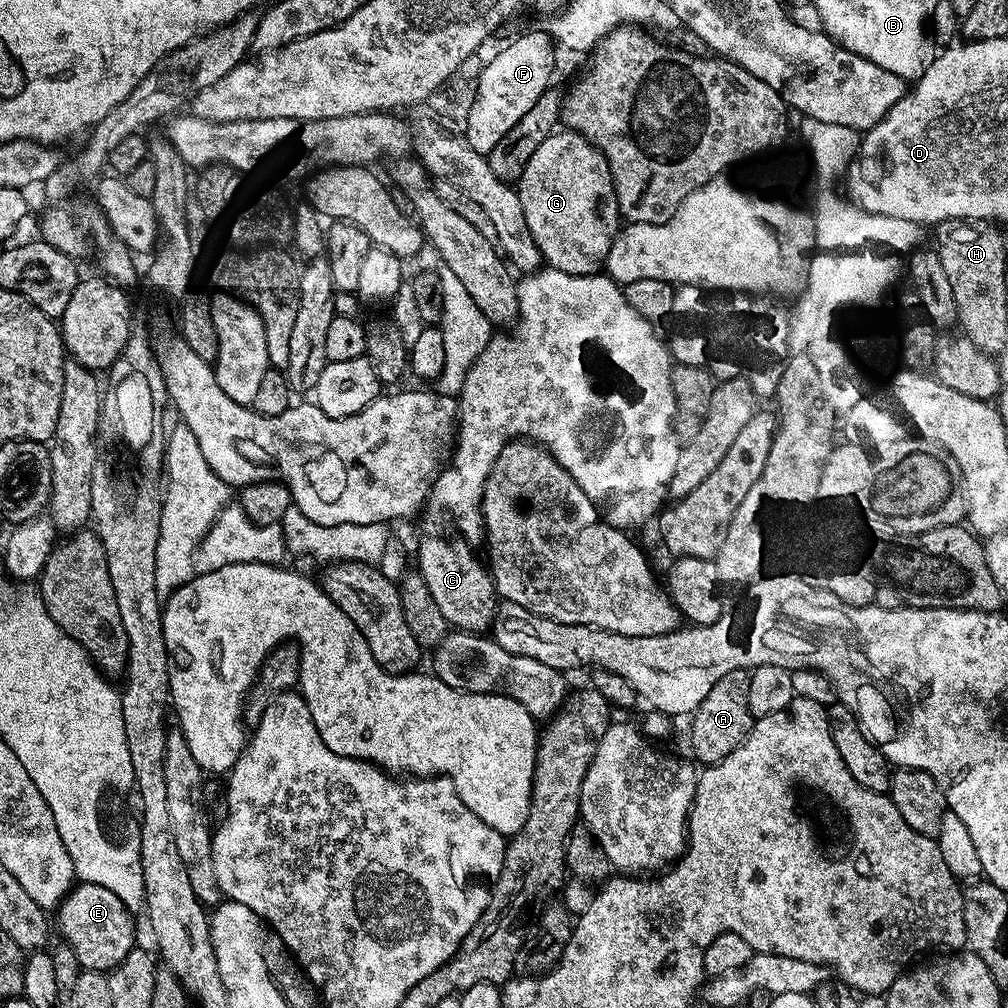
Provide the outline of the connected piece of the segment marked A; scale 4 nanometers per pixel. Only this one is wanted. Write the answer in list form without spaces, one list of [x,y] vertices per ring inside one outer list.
[[[745,669],[730,670],[726,678],[718,678],[714,682],[714,690],[702,698],[702,702],[697,706],[695,712],[691,713],[692,720],[692,752],[701,760],[701,765],[719,764],[726,754],[730,754],[742,743],[752,730],[754,717],[750,710],[750,675]]]

